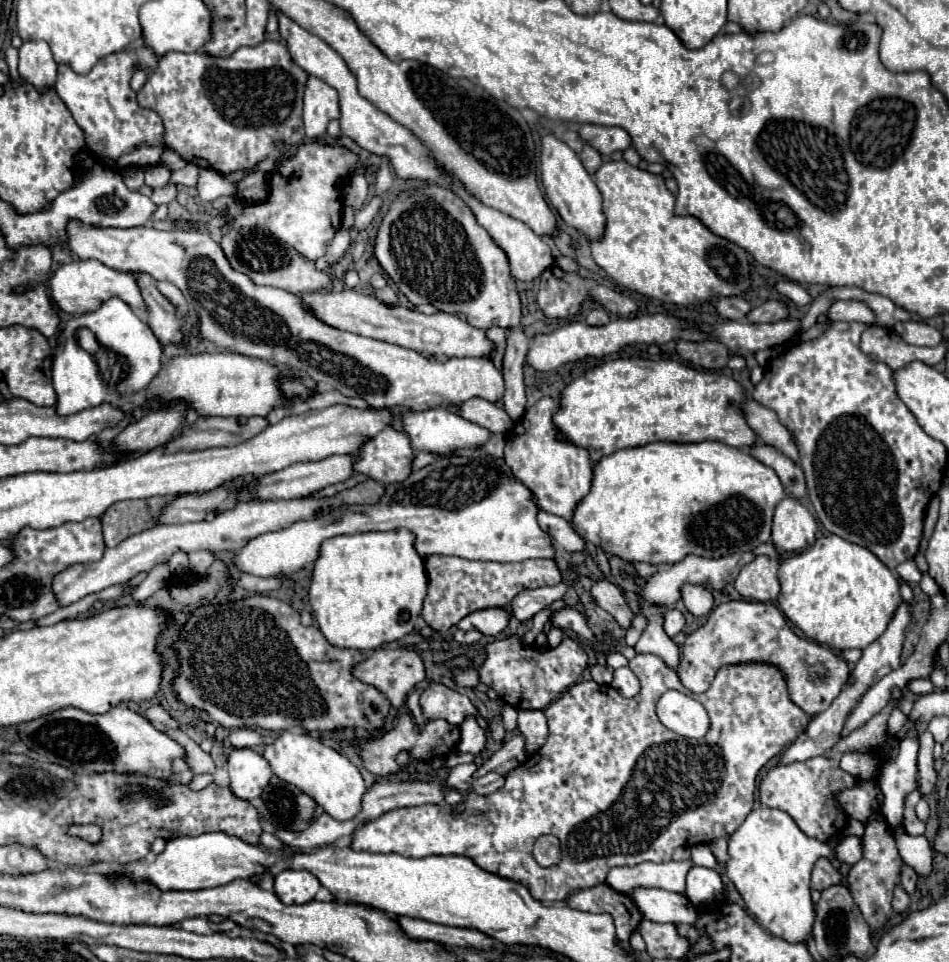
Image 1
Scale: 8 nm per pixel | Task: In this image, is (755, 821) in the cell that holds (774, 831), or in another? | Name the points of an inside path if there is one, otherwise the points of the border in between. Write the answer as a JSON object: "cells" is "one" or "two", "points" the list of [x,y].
{"cells":"one","points":[[764,826]]}

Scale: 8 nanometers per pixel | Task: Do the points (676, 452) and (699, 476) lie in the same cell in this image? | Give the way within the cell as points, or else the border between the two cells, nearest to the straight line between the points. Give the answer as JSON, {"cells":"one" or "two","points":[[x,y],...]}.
{"cells":"one","points":[[687,476]]}

